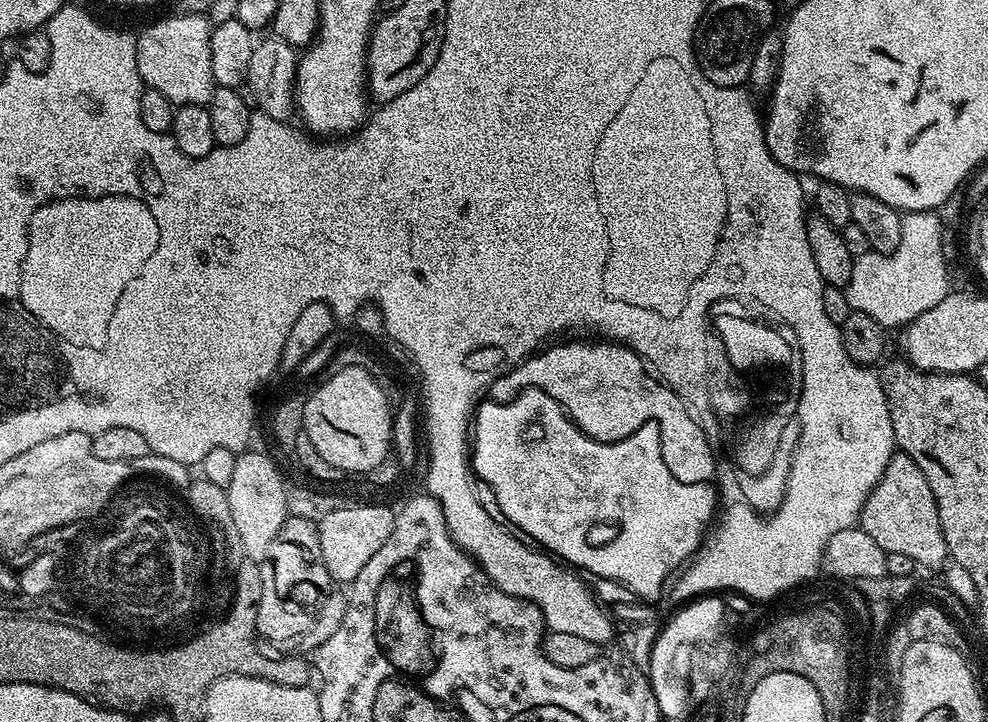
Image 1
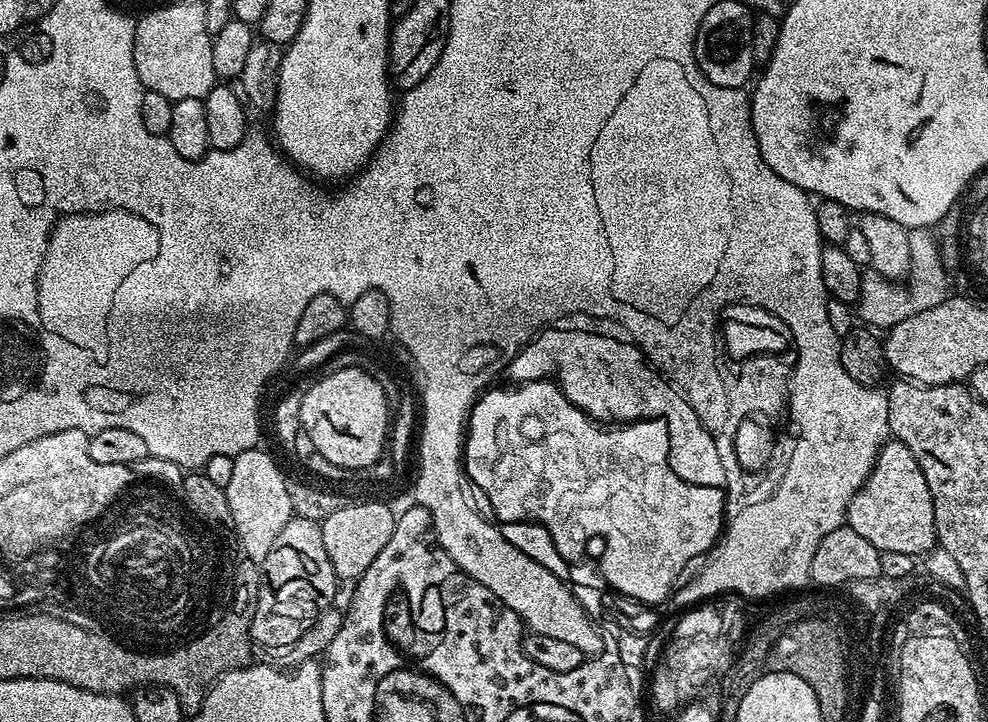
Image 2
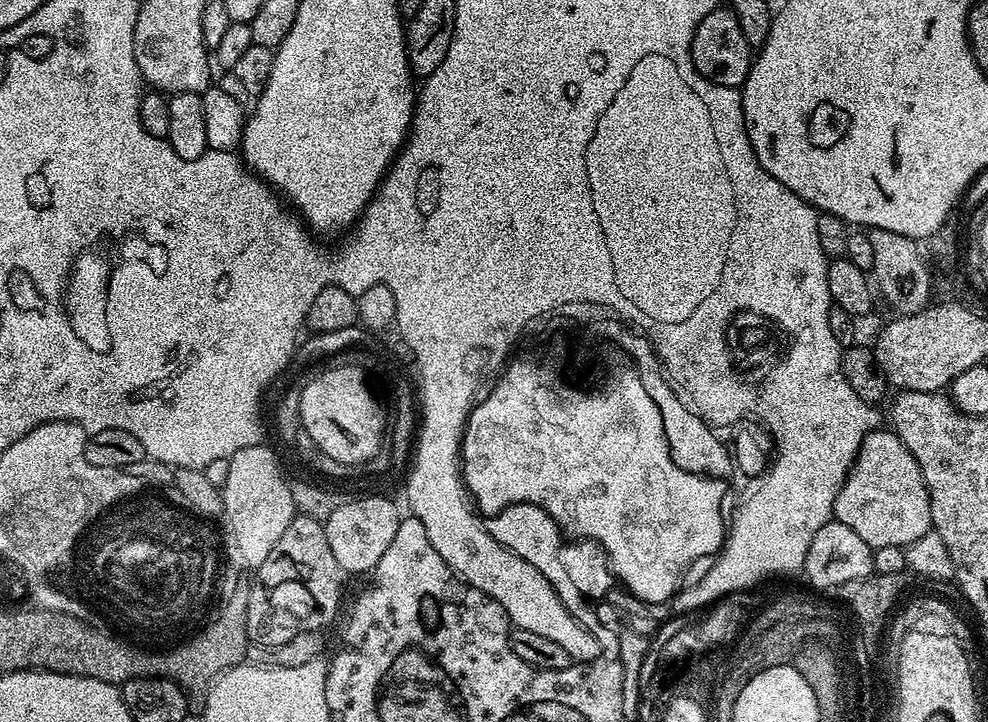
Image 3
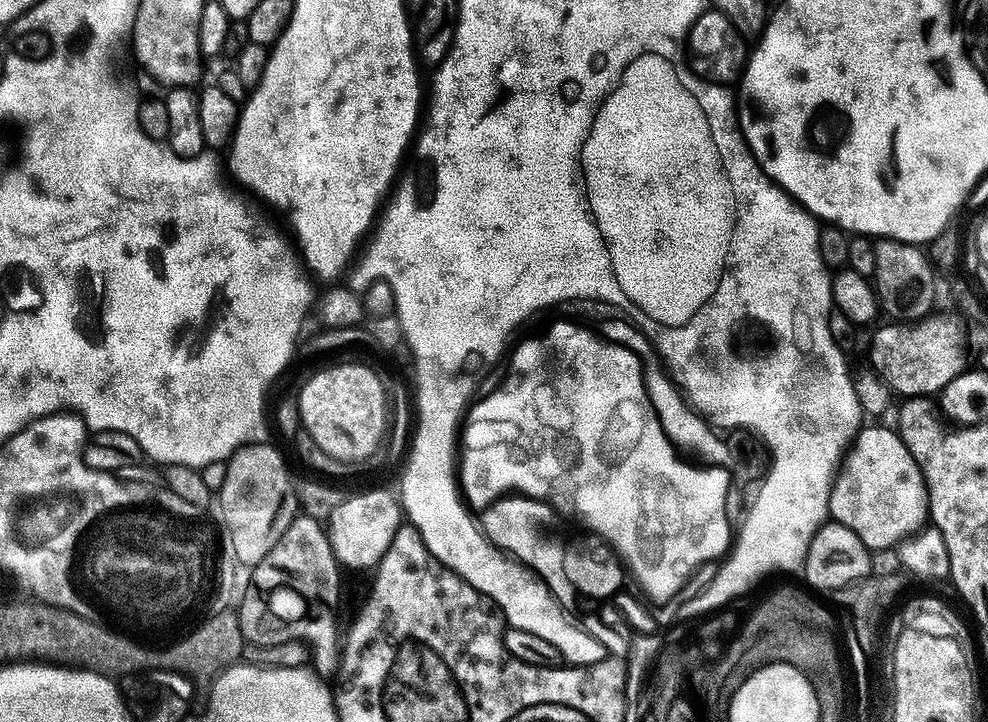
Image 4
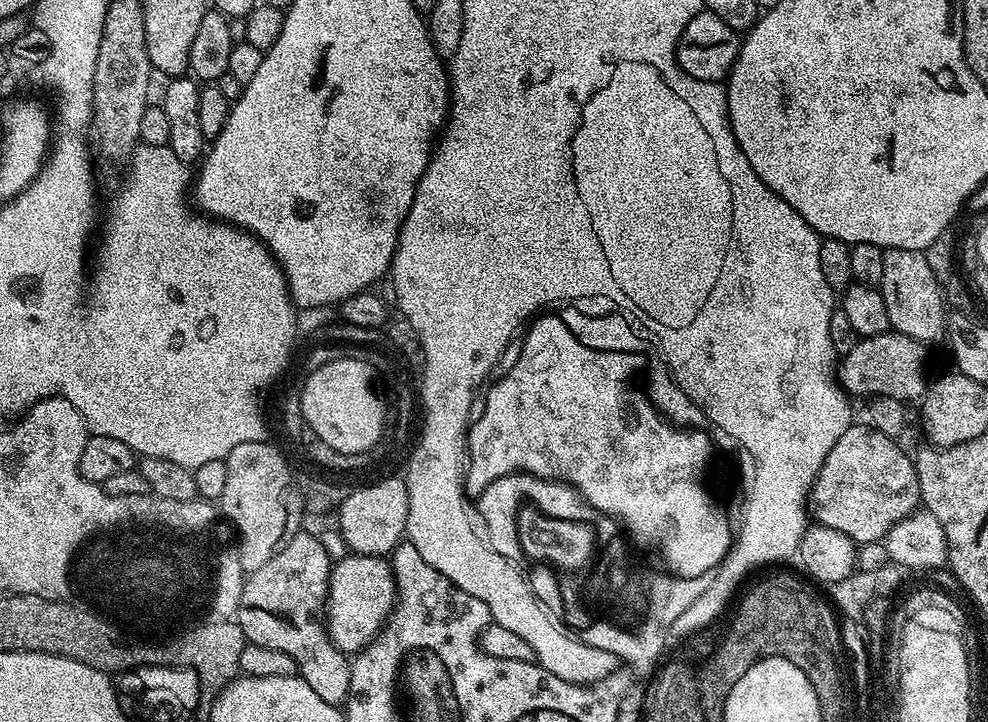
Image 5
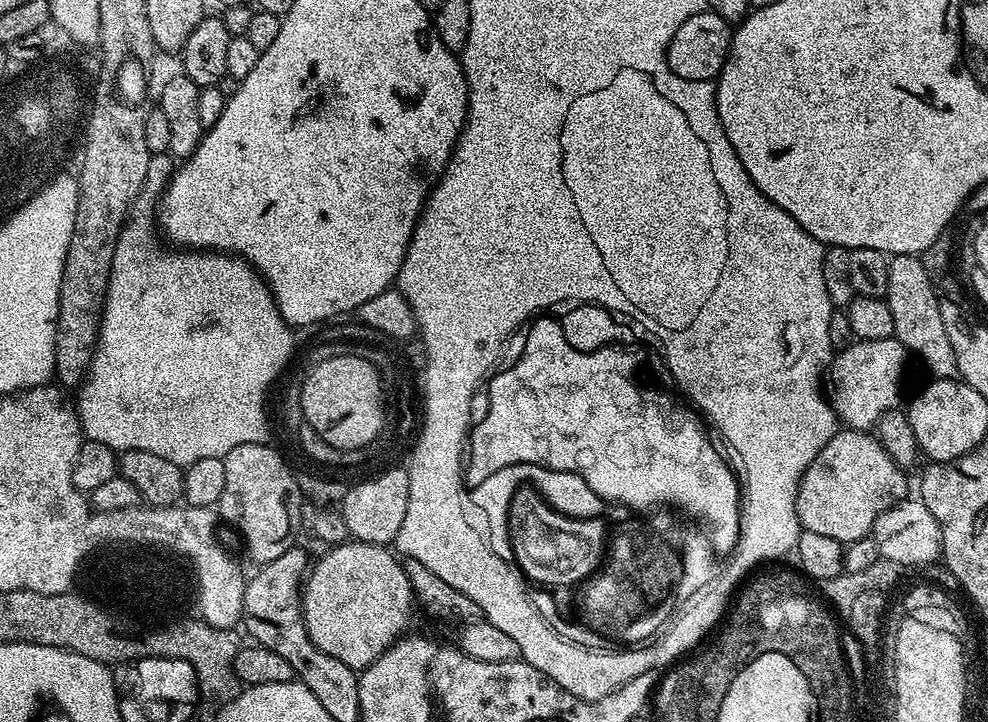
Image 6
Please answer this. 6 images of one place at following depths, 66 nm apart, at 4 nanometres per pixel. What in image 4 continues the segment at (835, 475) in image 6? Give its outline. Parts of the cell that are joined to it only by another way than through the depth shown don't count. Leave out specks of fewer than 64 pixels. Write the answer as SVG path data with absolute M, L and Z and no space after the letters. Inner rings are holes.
M868 427L857 432L837 471L828 495L828 514L835 523L850 526L870 550L896 548L929 519L926 482L899 431Z

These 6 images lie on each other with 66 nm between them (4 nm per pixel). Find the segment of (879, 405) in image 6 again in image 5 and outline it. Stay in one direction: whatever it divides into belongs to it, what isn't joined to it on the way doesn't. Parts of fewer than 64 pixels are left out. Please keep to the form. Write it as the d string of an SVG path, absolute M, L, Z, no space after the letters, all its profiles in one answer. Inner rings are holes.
M891 330L877 336L863 337L856 343L854 350L850 350L850 354L839 361L838 383L852 398L889 396L903 402L919 401L930 383L928 351L920 341Z

